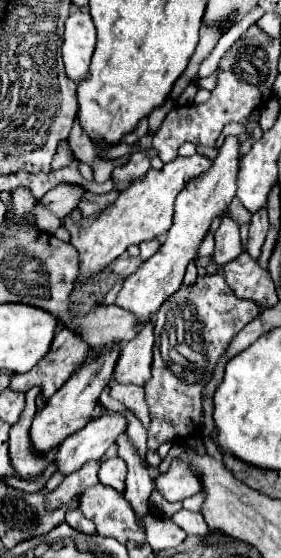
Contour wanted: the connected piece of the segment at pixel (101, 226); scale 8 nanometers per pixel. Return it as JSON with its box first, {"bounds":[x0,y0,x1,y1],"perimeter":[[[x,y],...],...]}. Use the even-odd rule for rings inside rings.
{"bounds":[64,154,212,280],"perimeter":[[[194,154],[188,158],[178,156],[176,160],[164,164],[162,170],[150,168],[144,178],[134,180],[114,204],[104,208],[96,220],[90,220],[86,226],[78,230],[76,236],[76,224],[66,218],[64,228],[72,236],[72,246],[80,254],[80,274],[78,280],[86,280],[88,276],[100,272],[106,264],[110,264],[116,256],[120,256],[130,244],[140,244],[144,240],[158,238],[166,234],[172,226],[172,216],[174,216],[174,200],[186,188],[186,184],[206,172],[212,166],[212,160],[204,154]]]}

